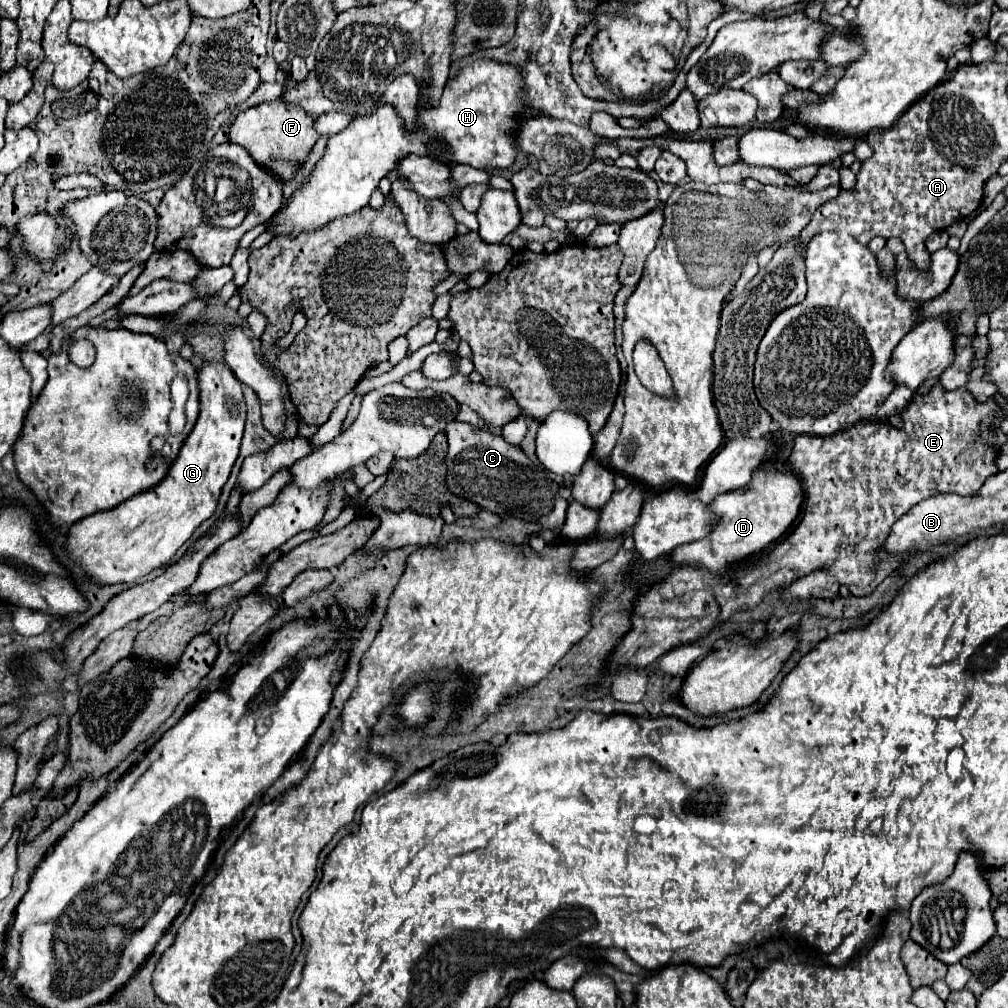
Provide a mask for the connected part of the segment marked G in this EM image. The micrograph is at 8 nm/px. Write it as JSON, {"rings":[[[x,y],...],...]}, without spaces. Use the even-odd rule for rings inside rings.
{"rings":[[[210,360],[202,362],[198,370],[198,388],[200,388],[200,414],[198,420],[184,440],[176,460],[168,468],[166,476],[150,490],[140,492],[132,496],[132,500],[126,500],[124,504],[108,510],[92,514],[80,522],[76,522],[70,528],[66,550],[70,556],[78,562],[80,568],[84,568],[90,576],[94,576],[100,584],[118,584],[118,582],[134,582],[152,570],[168,564],[172,556],[180,550],[180,546],[190,540],[194,530],[208,520],[218,504],[220,490],[226,484],[230,470],[238,458],[242,432],[244,432],[244,420],[246,420],[246,404],[242,398],[242,384],[236,380],[236,376],[230,372],[228,366],[222,362]]]}

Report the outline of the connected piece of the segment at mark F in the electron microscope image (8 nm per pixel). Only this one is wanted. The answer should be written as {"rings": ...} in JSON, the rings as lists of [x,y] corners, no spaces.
{"rings":[[[278,98],[240,112],[234,124],[230,126],[228,142],[246,148],[246,152],[252,156],[252,160],[256,160],[260,168],[270,172],[278,182],[282,180],[282,184],[286,184],[296,176],[296,172],[308,160],[318,140],[318,132],[314,130],[314,120],[316,118],[310,116],[300,104],[284,102],[282,98]]]}

